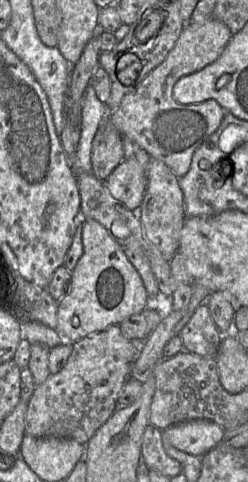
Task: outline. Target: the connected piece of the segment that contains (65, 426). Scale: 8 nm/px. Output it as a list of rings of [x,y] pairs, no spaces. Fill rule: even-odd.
[[[112,325],[73,343],[66,365],[35,387],[26,411],[25,433],[68,438],[86,445],[118,408],[120,391],[132,375],[132,364],[144,341],[127,339],[119,325]]]

